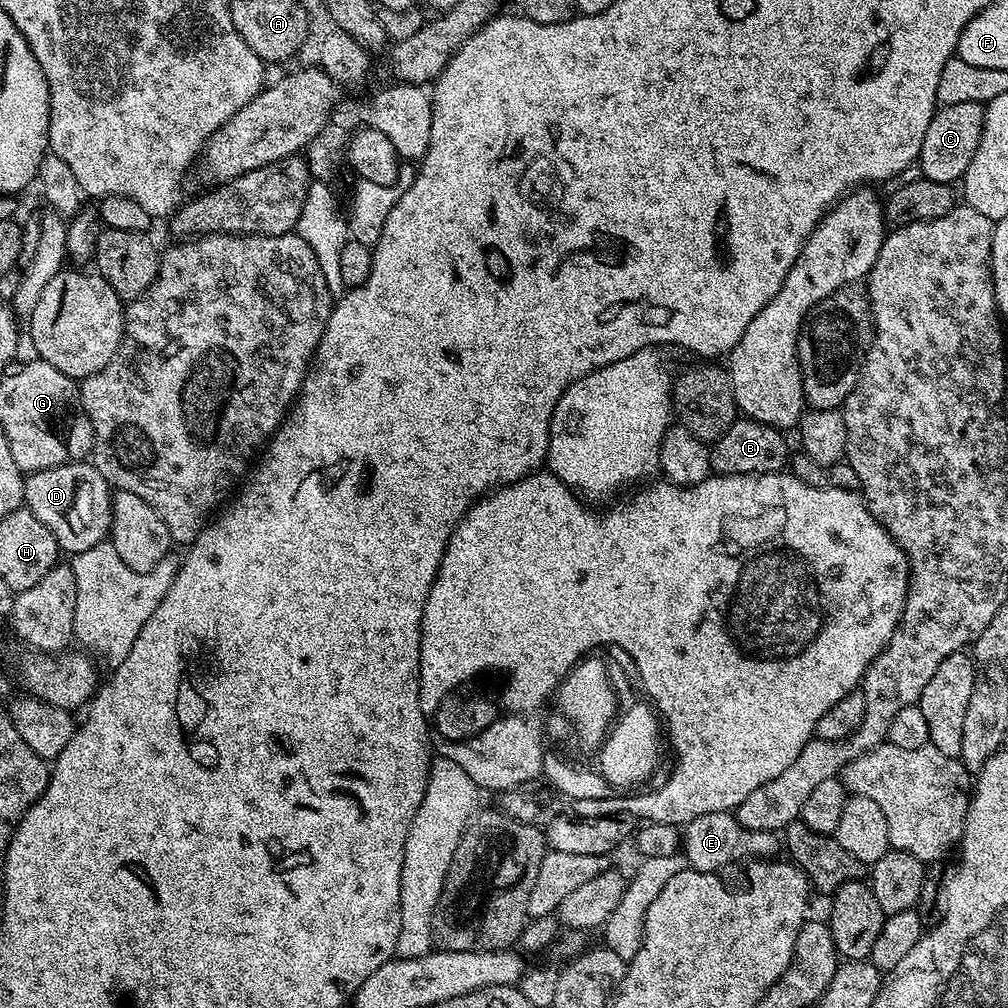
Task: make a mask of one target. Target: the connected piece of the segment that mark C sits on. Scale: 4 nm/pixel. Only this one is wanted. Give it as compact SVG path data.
M958 102L954 106L937 107L926 138L922 138L922 150L918 161L919 175L925 180L955 185L963 181L966 170L978 150L982 138L985 105L978 102Z

